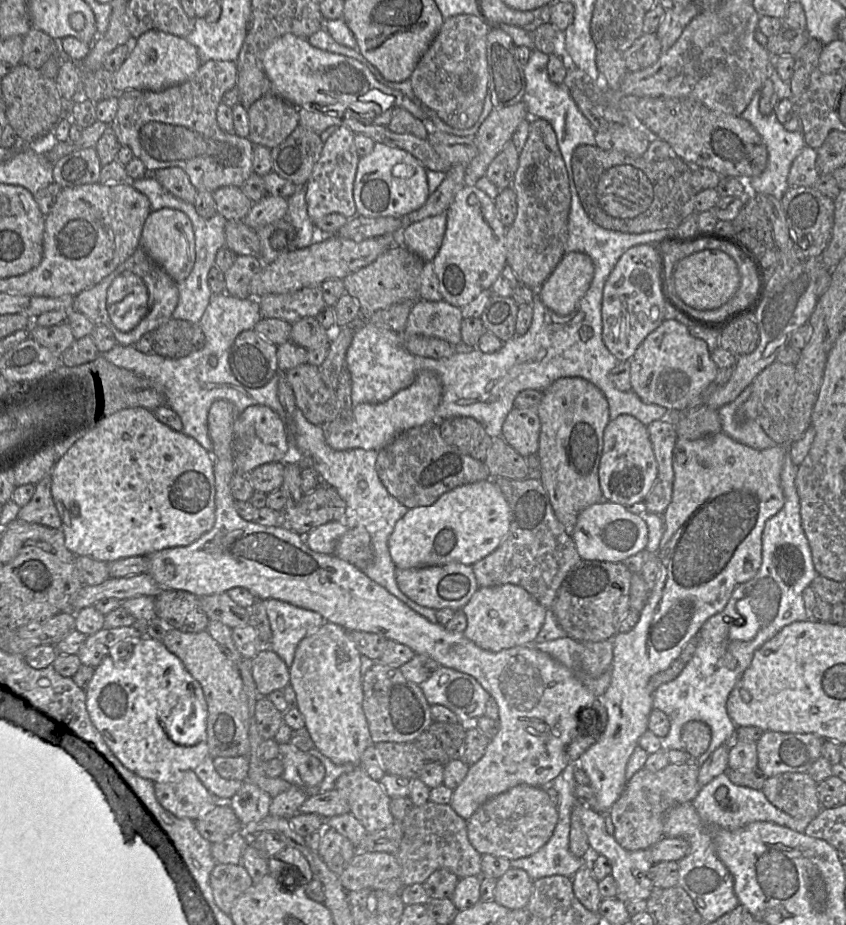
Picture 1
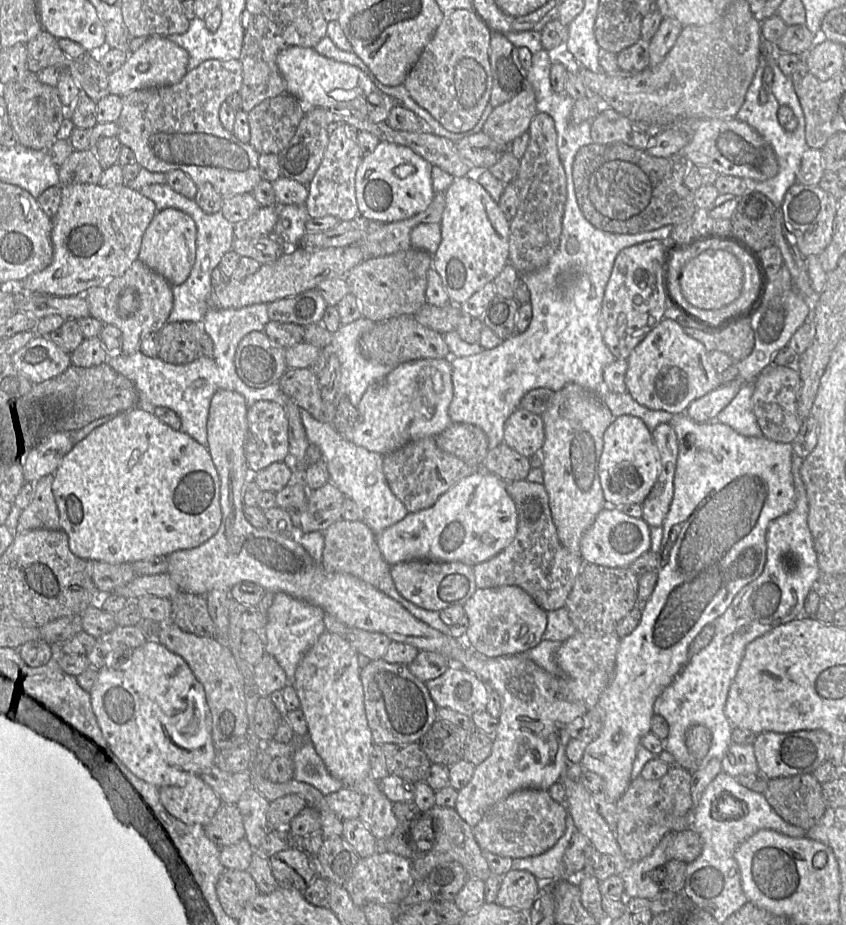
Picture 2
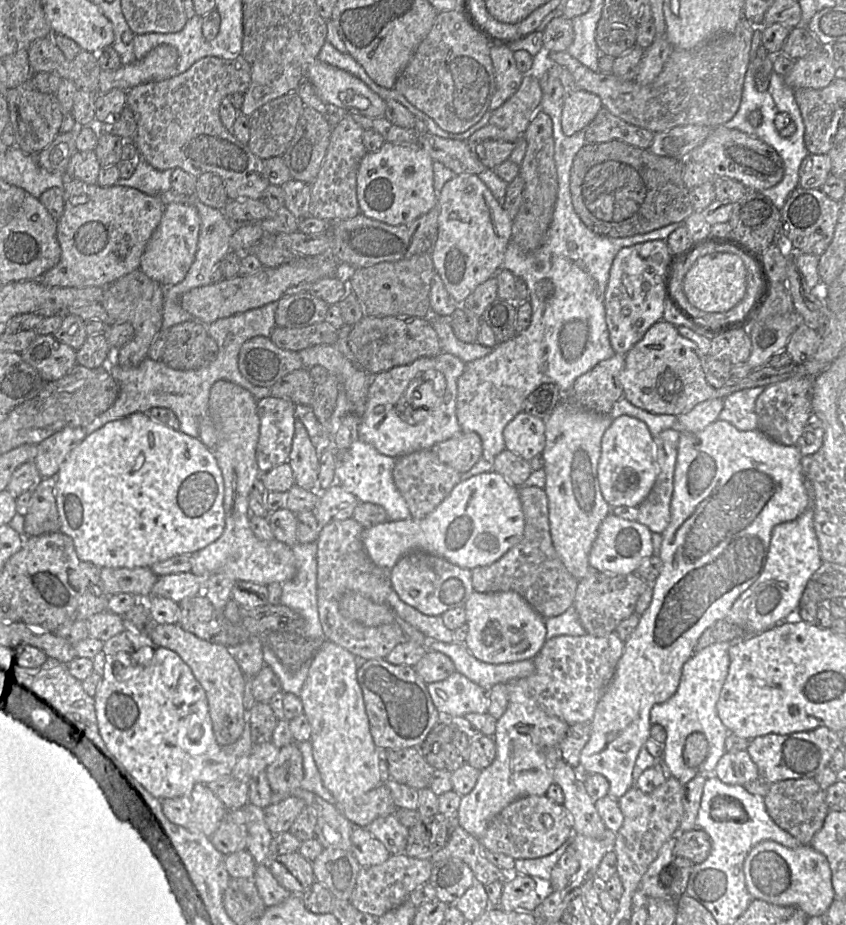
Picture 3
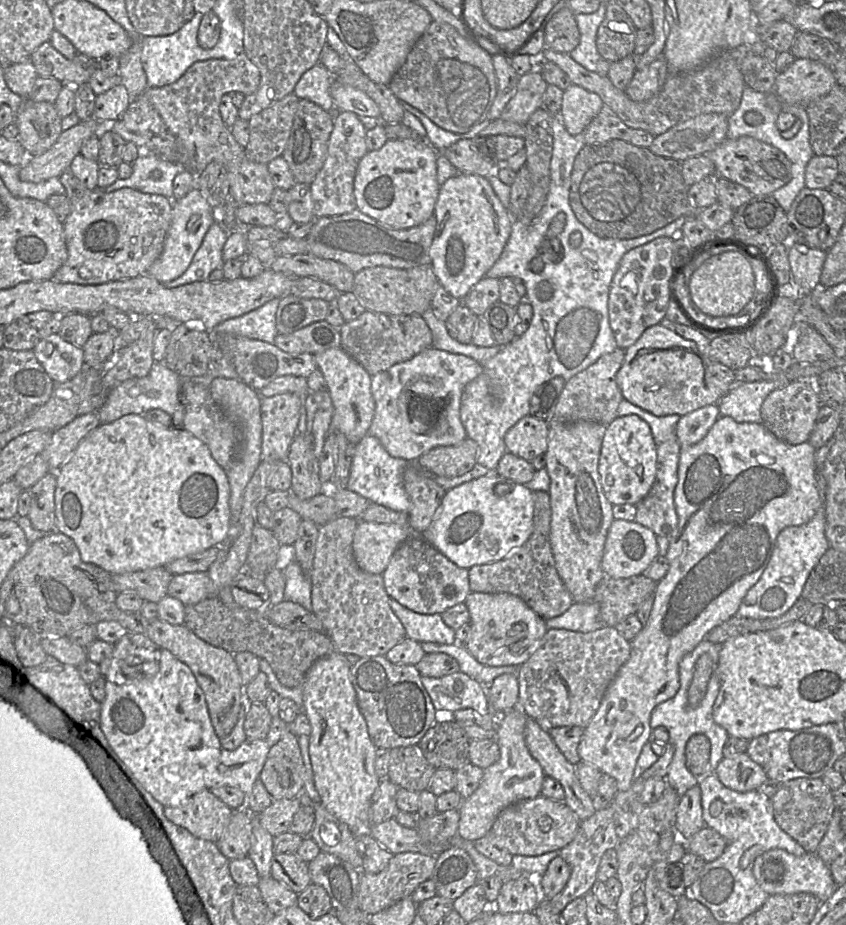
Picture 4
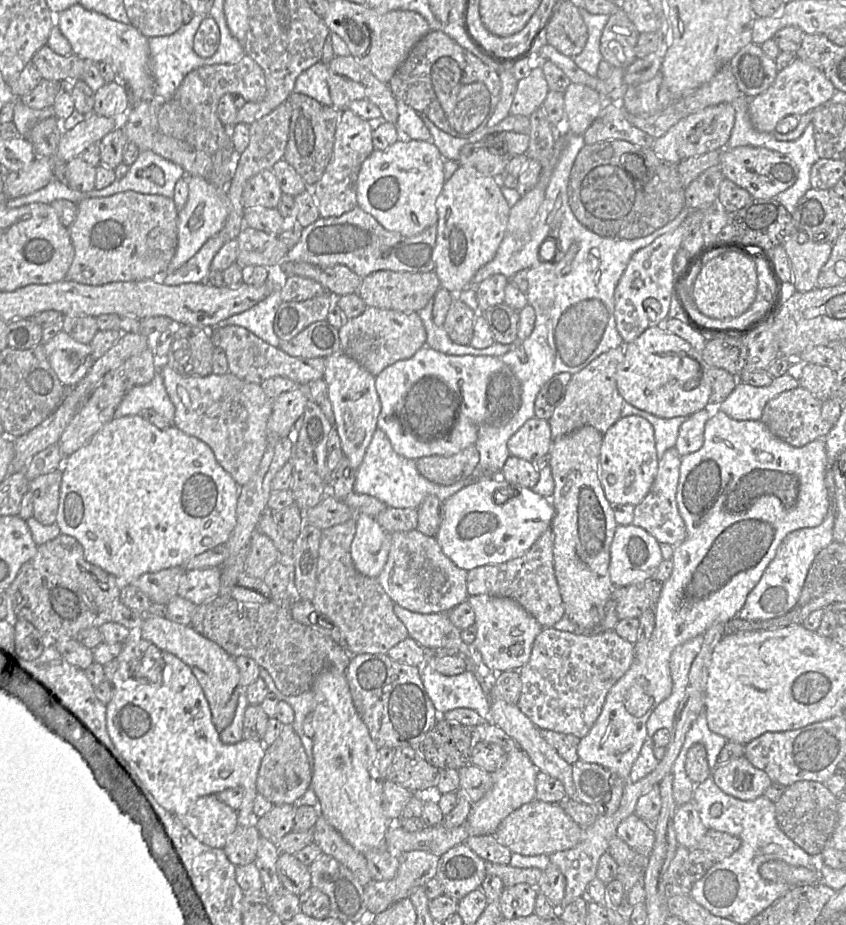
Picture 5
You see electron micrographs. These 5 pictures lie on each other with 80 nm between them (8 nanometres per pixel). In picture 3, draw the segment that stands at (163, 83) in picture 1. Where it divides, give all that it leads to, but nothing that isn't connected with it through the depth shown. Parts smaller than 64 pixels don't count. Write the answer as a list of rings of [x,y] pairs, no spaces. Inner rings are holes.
[[[161,44],[141,60],[121,65],[113,71],[102,70],[98,94],[106,94],[113,89],[129,91],[142,83],[173,77],[176,75],[178,58],[178,51],[175,47]]]

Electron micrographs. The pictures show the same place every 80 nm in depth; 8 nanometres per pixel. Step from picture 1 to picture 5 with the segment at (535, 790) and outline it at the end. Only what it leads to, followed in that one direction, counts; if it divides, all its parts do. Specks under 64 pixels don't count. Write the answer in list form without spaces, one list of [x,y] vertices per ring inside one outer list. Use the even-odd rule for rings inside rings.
[[[534,800],[509,814],[492,835],[511,853],[536,856],[572,849],[582,840],[582,834],[582,828],[566,814],[561,804]]]

